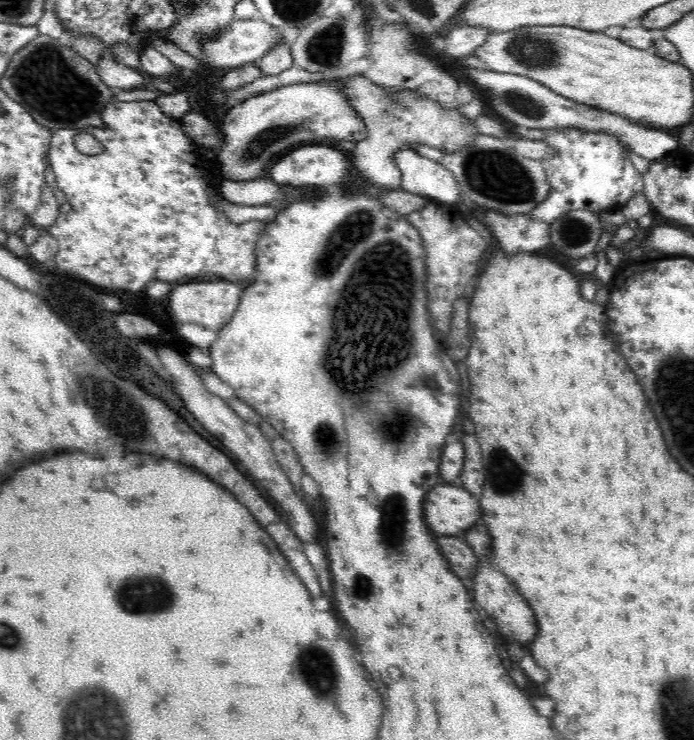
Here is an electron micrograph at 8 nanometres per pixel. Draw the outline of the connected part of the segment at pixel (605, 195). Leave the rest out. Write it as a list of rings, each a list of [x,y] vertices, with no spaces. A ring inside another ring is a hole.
[[[577,128],[546,129],[546,145],[558,151],[556,156],[540,160],[550,190],[546,200],[534,206],[528,215],[541,223],[554,222],[570,210],[622,210],[634,196],[643,195],[643,175],[629,158],[623,156],[626,147],[615,136],[605,132],[588,132]]]

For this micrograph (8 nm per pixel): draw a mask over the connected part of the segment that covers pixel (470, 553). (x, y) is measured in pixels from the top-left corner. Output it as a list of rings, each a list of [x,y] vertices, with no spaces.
[[[442,536],[438,540],[442,554],[446,556],[446,560],[450,562],[450,568],[458,574],[458,576],[472,576],[474,568],[478,564],[478,558],[474,556],[474,550],[462,542],[457,537]]]

